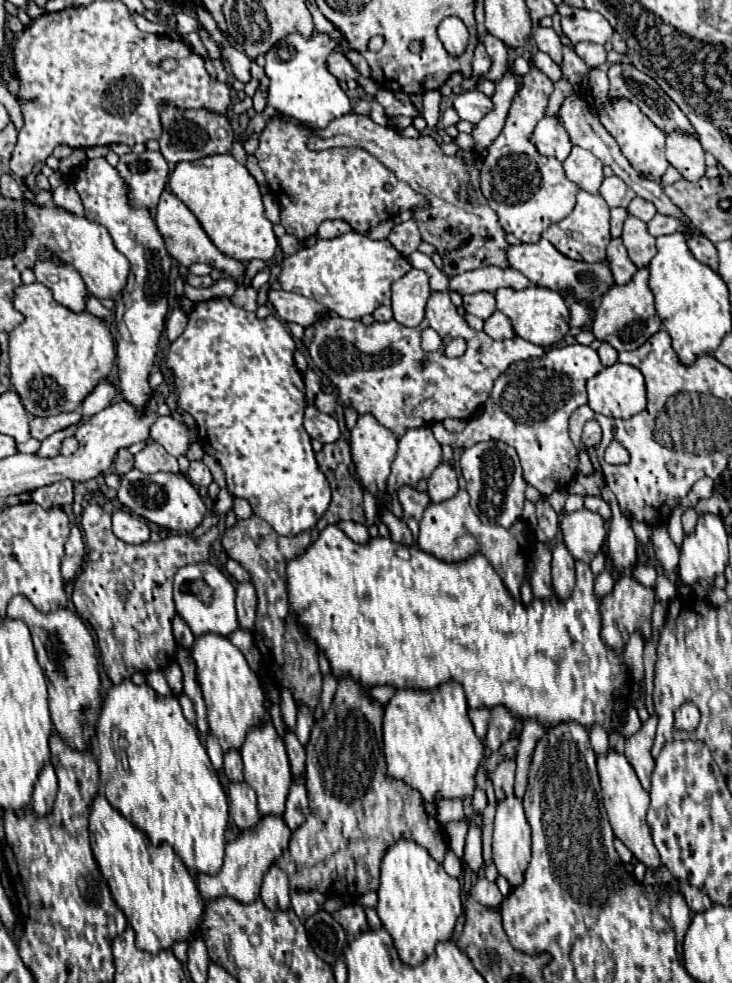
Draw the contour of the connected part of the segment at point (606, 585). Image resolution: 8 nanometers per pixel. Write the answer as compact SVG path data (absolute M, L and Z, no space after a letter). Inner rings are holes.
M604 570L595 579L594 593L597 597L604 597L612 591L615 582L616 580L612 574L608 570Z

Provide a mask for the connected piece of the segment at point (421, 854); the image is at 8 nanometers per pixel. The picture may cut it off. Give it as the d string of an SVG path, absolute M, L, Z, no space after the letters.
M402 837L388 847L380 867L376 911L406 965L420 965L434 951L438 941L452 937L454 925L462 913L460 891L460 881L450 877L442 863L434 861L430 853L414 839Z

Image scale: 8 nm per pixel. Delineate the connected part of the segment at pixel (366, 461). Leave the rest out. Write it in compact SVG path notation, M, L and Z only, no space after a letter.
M372 413L360 415L354 429L352 429L350 449L352 449L352 461L356 463L356 475L362 483L362 487L368 489L374 497L378 497L382 501L380 507L390 505L390 495L386 493L386 479L390 475L390 465L396 455L396 443L398 443L396 435L388 427L378 423L378 419Z

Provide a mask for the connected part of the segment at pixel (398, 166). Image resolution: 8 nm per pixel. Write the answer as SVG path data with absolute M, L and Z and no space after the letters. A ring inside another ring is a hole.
M348 113L340 119L334 119L326 129L306 127L310 131L308 147L314 151L330 149L330 147L362 147L378 157L390 171L396 173L400 181L406 181L414 191L426 195L430 199L428 209L414 209L412 217L418 219L418 227L422 239L436 247L442 257L442 271L448 277L460 275L470 269L496 265L508 267L506 263L506 239L504 231L498 223L498 215L494 215L492 207L480 193L478 171L470 171L470 167L462 167L462 157L446 157L442 155L438 143L432 137L406 139L398 131L376 125L370 117Z

